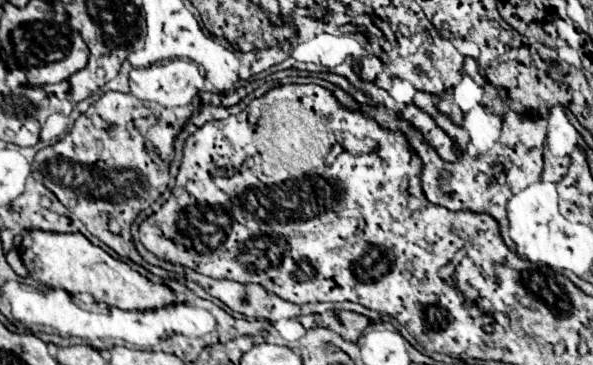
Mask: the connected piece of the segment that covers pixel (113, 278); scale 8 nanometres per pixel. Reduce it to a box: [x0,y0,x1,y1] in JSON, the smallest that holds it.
[20,230,176,310]

